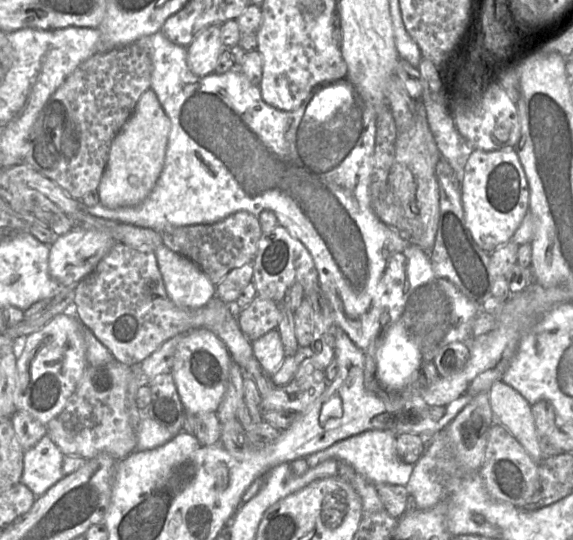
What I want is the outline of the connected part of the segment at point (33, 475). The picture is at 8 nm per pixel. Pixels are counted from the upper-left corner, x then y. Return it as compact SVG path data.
M45 434L32 447L24 451L21 482L36 497L44 495L65 475L62 471L64 454Z

